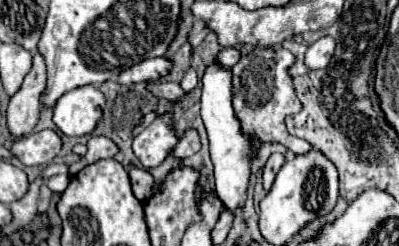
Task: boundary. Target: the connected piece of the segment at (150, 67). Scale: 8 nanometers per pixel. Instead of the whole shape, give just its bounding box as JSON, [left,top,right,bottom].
[117,57,173,85]

